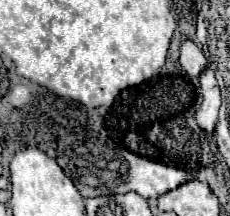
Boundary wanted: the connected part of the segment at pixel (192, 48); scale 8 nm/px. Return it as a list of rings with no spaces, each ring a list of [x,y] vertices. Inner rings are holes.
[[[186,41],[180,47],[180,65],[182,65],[182,69],[184,69],[184,73],[188,77],[200,77],[202,71],[206,69],[208,61],[206,61],[202,49],[196,43]]]

